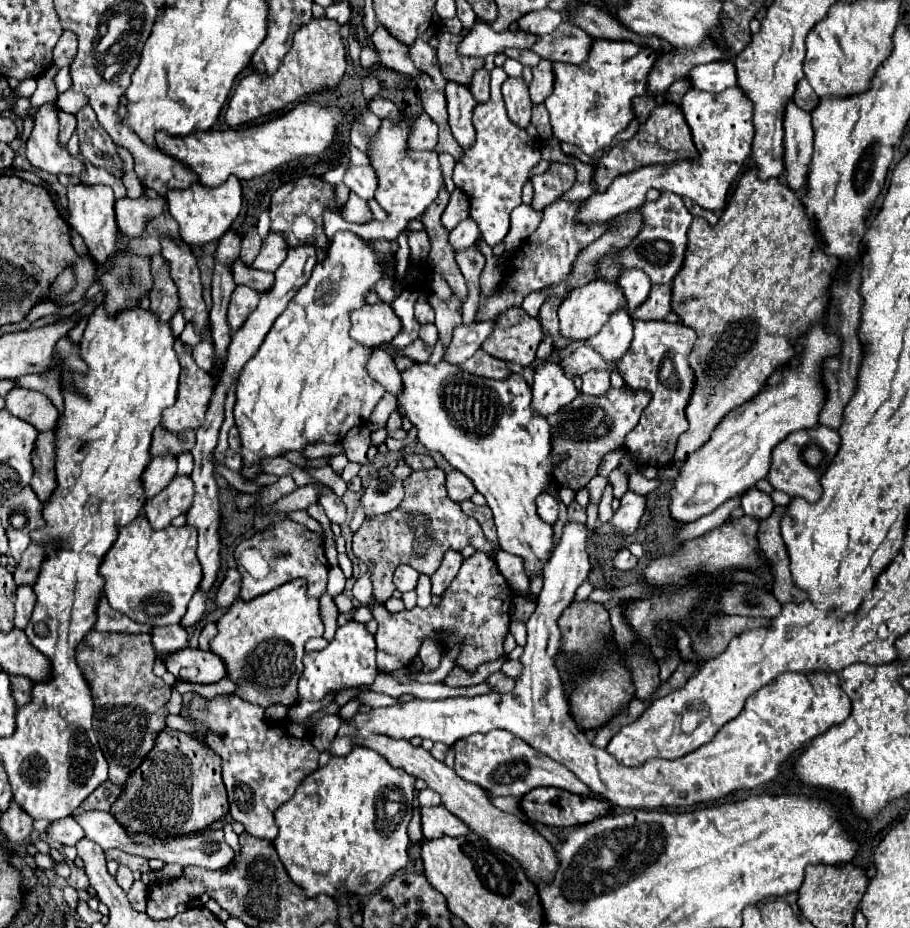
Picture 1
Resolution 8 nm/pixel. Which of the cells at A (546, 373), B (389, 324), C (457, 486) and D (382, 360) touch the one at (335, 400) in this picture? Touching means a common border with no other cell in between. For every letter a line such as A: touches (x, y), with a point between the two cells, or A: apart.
A: apart
B: touches (349, 328)
C: apart
D: touches (370, 375)

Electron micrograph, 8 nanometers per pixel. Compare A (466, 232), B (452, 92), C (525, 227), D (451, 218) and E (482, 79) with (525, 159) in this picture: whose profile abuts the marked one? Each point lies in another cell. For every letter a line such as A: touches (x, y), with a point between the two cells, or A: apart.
A: touches (477, 225)
B: touches (472, 126)
C: touches (509, 222)
D: touches (466, 197)
E: touches (489, 89)

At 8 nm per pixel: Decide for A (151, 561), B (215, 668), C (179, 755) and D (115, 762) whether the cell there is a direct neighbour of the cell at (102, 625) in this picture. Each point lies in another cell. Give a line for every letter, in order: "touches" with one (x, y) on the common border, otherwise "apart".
A: touches (125, 613)
B: apart
C: apart
D: touches (120, 632)

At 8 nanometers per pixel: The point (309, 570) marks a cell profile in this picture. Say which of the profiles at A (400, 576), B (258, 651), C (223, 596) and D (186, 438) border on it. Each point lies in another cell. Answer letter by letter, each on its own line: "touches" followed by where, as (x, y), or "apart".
A: apart
B: touches (281, 585)
C: touches (240, 583)
D: apart

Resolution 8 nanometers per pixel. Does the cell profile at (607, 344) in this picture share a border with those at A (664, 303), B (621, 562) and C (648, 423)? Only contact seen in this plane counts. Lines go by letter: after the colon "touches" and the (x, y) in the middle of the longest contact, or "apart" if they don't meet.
A: touches (629, 315)
B: apart
C: touches (630, 342)

